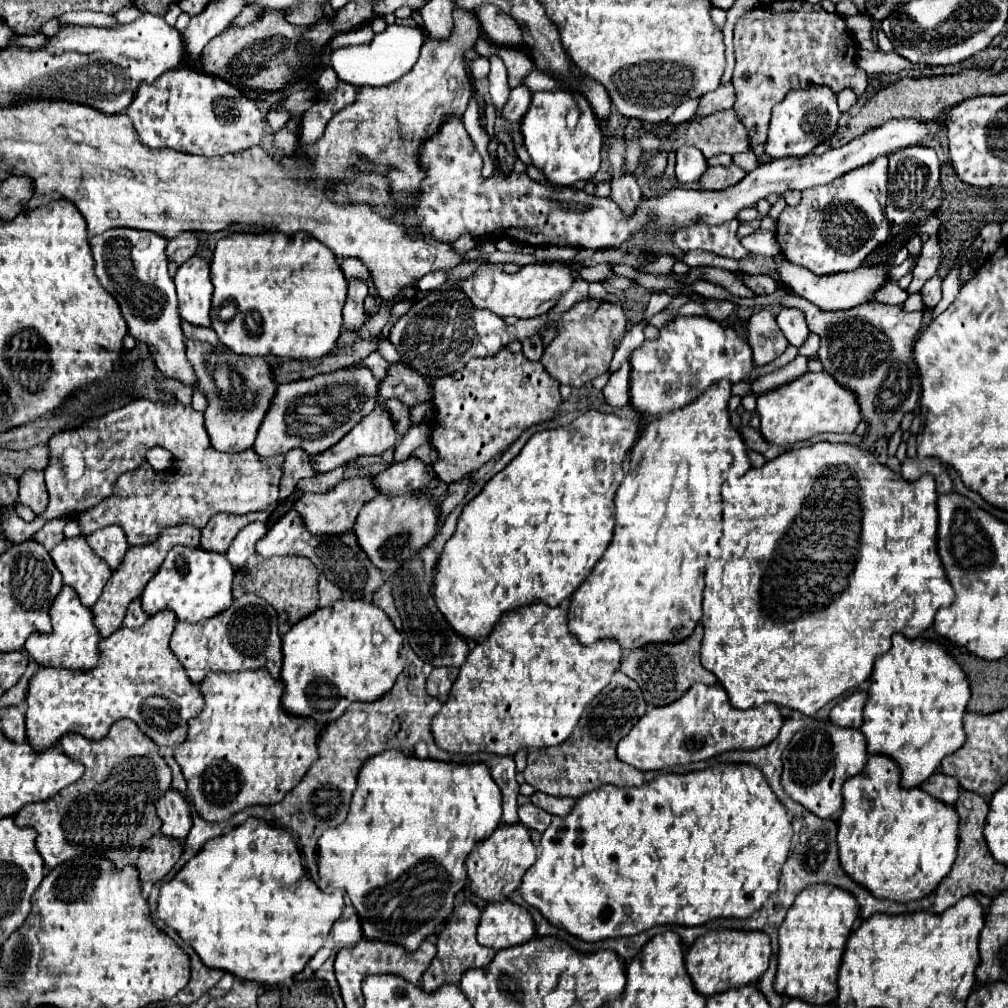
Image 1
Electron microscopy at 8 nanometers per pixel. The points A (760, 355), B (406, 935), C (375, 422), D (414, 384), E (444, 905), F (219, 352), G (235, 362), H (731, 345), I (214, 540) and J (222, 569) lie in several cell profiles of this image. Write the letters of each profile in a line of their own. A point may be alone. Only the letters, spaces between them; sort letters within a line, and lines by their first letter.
A
B E
C
D
F G
H
I
J

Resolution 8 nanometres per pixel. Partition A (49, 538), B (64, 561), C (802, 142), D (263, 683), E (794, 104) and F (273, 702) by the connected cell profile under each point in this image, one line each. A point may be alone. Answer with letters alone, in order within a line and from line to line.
A
B
C E
D F

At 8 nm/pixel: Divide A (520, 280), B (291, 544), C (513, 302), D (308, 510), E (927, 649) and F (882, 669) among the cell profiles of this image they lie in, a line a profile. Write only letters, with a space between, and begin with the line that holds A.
A C
B
D
E F

